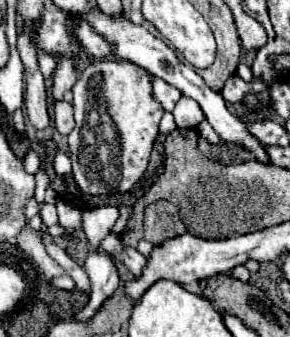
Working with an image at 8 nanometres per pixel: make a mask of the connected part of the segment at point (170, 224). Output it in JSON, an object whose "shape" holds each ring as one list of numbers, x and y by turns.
{"shape":[[165,199,155,201,145,207,145,239,153,245,161,245,165,239,185,233,185,227,179,219,177,207]]}

